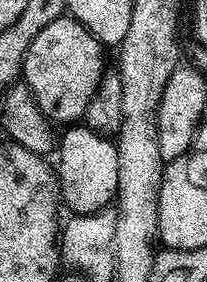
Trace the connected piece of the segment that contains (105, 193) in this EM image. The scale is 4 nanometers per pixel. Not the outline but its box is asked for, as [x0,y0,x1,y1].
[56,126,120,216]

